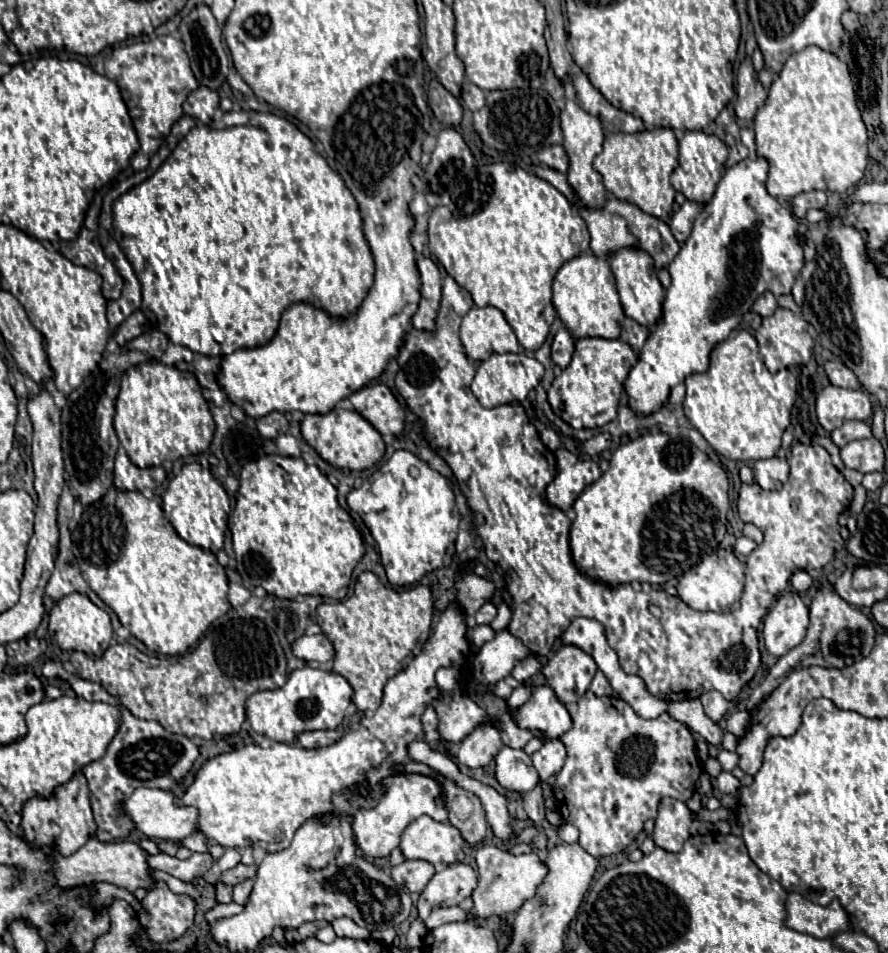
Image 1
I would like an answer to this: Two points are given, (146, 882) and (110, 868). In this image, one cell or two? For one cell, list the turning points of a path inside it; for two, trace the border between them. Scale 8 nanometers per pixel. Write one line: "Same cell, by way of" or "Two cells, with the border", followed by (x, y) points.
Same cell, by way of (130, 863)

